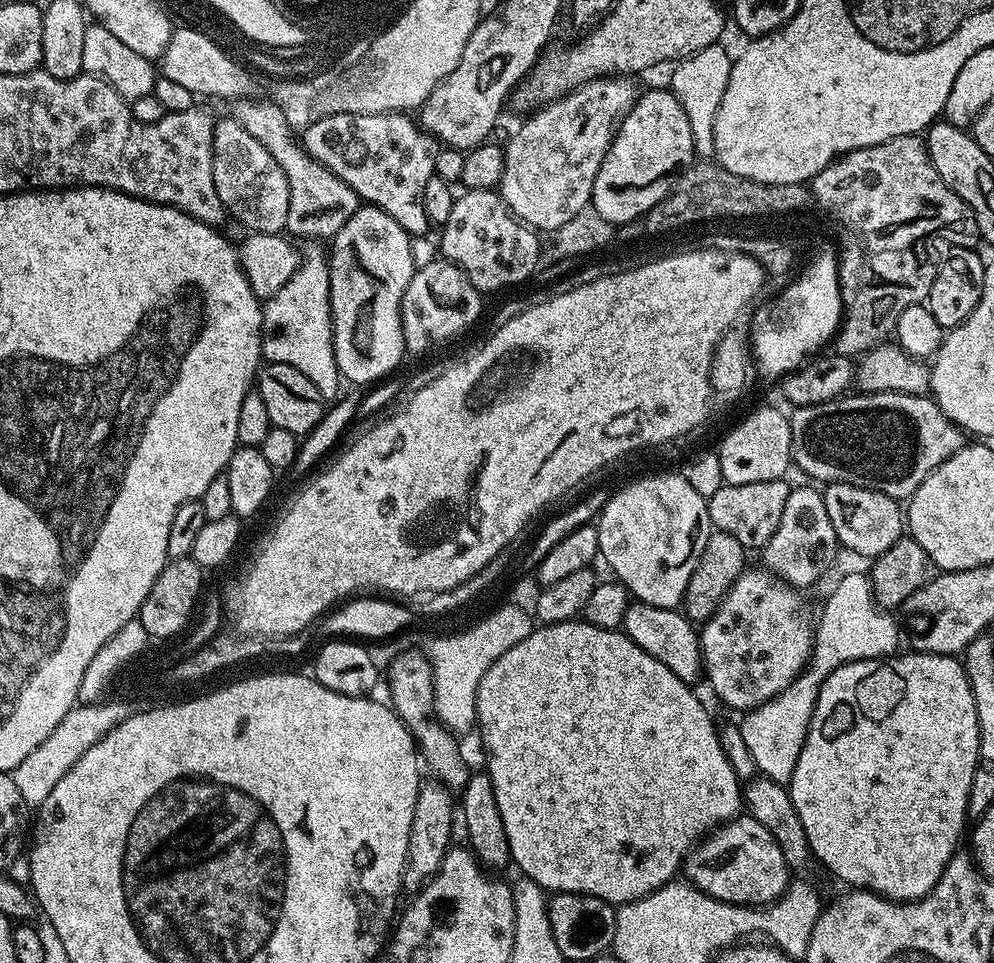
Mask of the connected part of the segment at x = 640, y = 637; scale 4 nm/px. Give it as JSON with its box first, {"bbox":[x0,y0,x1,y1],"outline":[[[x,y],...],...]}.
{"bbox":[622,602,706,685],"outline":[[[632,602],[624,612],[622,630],[635,644],[642,646],[642,650],[646,650],[650,658],[658,658],[658,662],[662,662],[662,666],[669,668],[678,678],[691,685],[697,683],[699,676],[701,679],[706,668],[704,649],[700,646],[697,625],[683,611]]]}

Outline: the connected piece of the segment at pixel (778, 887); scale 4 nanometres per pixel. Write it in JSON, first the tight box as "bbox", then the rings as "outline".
{"bbox":[683,815,790,906],"outline":[[[737,815],[736,819],[720,825],[714,832],[708,833],[693,847],[684,858],[683,875],[707,896],[718,898],[730,906],[767,906],[779,898],[790,883],[790,869],[786,858],[782,858],[782,850],[778,850],[778,842],[774,842],[774,834],[762,826],[753,816]]]}

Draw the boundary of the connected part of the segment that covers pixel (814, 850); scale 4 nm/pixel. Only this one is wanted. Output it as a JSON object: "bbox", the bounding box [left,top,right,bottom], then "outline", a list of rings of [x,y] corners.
{"bbox":[786,650,978,902],"outline":[[[912,650],[912,653],[910,653],[910,654],[909,654],[909,656],[900,656],[900,655],[901,655],[901,654],[893,654],[893,655],[891,655],[891,656],[889,656],[889,657],[887,657],[887,658],[881,658],[881,659],[879,659],[879,660],[855,660],[855,661],[854,661],[854,662],[850,662],[850,663],[849,663],[849,664],[843,664],[843,665],[842,665],[842,666],[838,666],[838,667],[837,667],[837,668],[836,668],[836,669],[835,669],[835,670],[833,670],[833,671],[832,671],[832,673],[831,673],[831,674],[829,674],[829,676],[828,676],[828,677],[827,677],[827,678],[826,678],[826,682],[822,682],[822,683],[821,683],[821,684],[820,684],[820,693],[819,693],[819,694],[818,694],[818,702],[817,702],[817,703],[816,703],[816,705],[815,705],[815,706],[814,706],[814,714],[813,714],[813,715],[812,715],[812,717],[811,717],[811,718],[810,718],[810,726],[809,726],[809,727],[808,727],[808,733],[807,733],[807,734],[806,734],[806,742],[805,742],[805,743],[804,743],[804,745],[803,745],[803,746],[802,746],[802,754],[798,754],[798,766],[794,766],[794,774],[793,774],[793,775],[792,775],[792,777],[790,777],[790,778],[789,778],[789,779],[788,779],[788,782],[787,782],[787,785],[786,785],[786,787],[787,787],[787,790],[788,790],[788,793],[789,793],[789,794],[790,794],[790,798],[791,798],[791,799],[792,799],[792,801],[793,801],[793,802],[794,802],[794,810],[798,810],[798,818],[802,818],[802,830],[806,830],[806,838],[807,838],[807,839],[808,839],[808,851],[809,851],[809,853],[811,853],[811,855],[812,855],[812,856],[813,856],[813,857],[815,857],[815,859],[816,859],[816,856],[817,856],[817,858],[818,858],[818,859],[820,859],[820,860],[821,860],[821,862],[822,862],[822,863],[824,863],[824,864],[825,864],[825,866],[826,866],[826,867],[828,867],[828,868],[829,868],[829,870],[830,870],[830,871],[832,871],[832,872],[833,872],[833,874],[834,874],[834,875],[836,875],[836,876],[837,876],[837,878],[838,878],[838,879],[840,879],[840,880],[841,880],[841,882],[842,882],[842,883],[844,883],[844,884],[848,884],[848,885],[844,885],[844,886],[851,886],[851,887],[852,887],[852,888],[853,888],[853,889],[856,889],[856,890],[863,890],[863,891],[865,891],[865,892],[877,892],[877,893],[878,893],[878,895],[879,895],[879,896],[885,896],[885,897],[886,897],[886,898],[887,898],[887,900],[899,900],[899,901],[901,901],[901,902],[907,902],[907,901],[909,901],[909,900],[920,900],[920,899],[922,899],[922,897],[924,897],[924,896],[925,896],[925,895],[926,895],[926,894],[930,894],[930,890],[934,890],[934,886],[935,886],[935,885],[936,885],[936,883],[937,883],[937,882],[938,882],[938,878],[942,878],[942,870],[946,870],[946,866],[947,866],[947,865],[948,865],[948,863],[949,863],[949,862],[950,862],[950,858],[951,858],[951,857],[952,857],[952,856],[955,856],[955,855],[957,855],[957,852],[958,852],[958,849],[959,849],[959,848],[956,848],[956,847],[958,847],[958,846],[959,846],[959,844],[960,844],[960,847],[961,847],[961,844],[962,844],[962,841],[963,841],[963,840],[964,840],[964,839],[965,839],[965,836],[966,836],[966,829],[967,829],[967,828],[968,828],[968,827],[969,827],[969,824],[970,824],[970,817],[969,817],[969,814],[968,814],[968,799],[969,799],[969,798],[970,798],[970,782],[974,782],[974,770],[975,770],[975,769],[976,769],[976,763],[977,763],[977,762],[978,762],[978,710],[974,710],[974,694],[973,694],[973,693],[972,693],[972,691],[971,691],[971,690],[970,690],[970,682],[969,682],[969,681],[968,681],[968,676],[967,676],[967,675],[966,675],[966,674],[965,674],[965,672],[964,672],[964,666],[963,666],[963,663],[961,663],[961,661],[960,661],[960,660],[959,660],[959,659],[957,659],[957,657],[956,657],[956,656],[955,656],[955,655],[952,655],[952,654],[941,654],[941,653],[938,653],[938,652],[921,652],[921,651],[919,651],[919,650]]]}

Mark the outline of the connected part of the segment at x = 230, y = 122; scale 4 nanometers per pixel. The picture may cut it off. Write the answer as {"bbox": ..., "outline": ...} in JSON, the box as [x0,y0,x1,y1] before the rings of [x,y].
{"bbox":[212,118,290,234],"outline":[[[225,118],[225,120],[217,119],[212,125],[214,130],[214,138],[212,139],[212,157],[214,158],[214,190],[218,190],[218,198],[222,198],[222,206],[225,213],[229,217],[232,216],[240,224],[248,227],[249,233],[265,232],[266,234],[280,234],[288,227],[286,222],[286,210],[290,210],[290,186],[286,184],[286,174],[282,172],[282,166],[278,166],[278,162],[274,162],[274,158],[270,156],[270,150],[266,150],[266,146],[262,146],[262,142],[258,142],[258,138],[252,137],[246,130],[242,130],[242,126],[236,120]]]}

